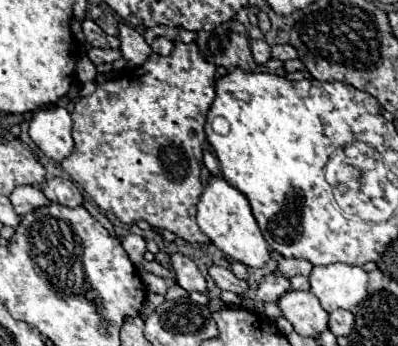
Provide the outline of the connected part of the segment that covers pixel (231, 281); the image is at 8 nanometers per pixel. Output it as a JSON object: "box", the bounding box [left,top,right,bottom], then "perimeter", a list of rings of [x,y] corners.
{"box":[207,265,247,295],"perimeter":[[[209,265],[207,267],[207,273],[209,277],[215,281],[215,285],[223,291],[231,291],[231,293],[237,293],[237,295],[243,295],[245,289],[247,289],[247,281],[241,281],[237,279],[229,269],[221,267],[221,265]]]}

